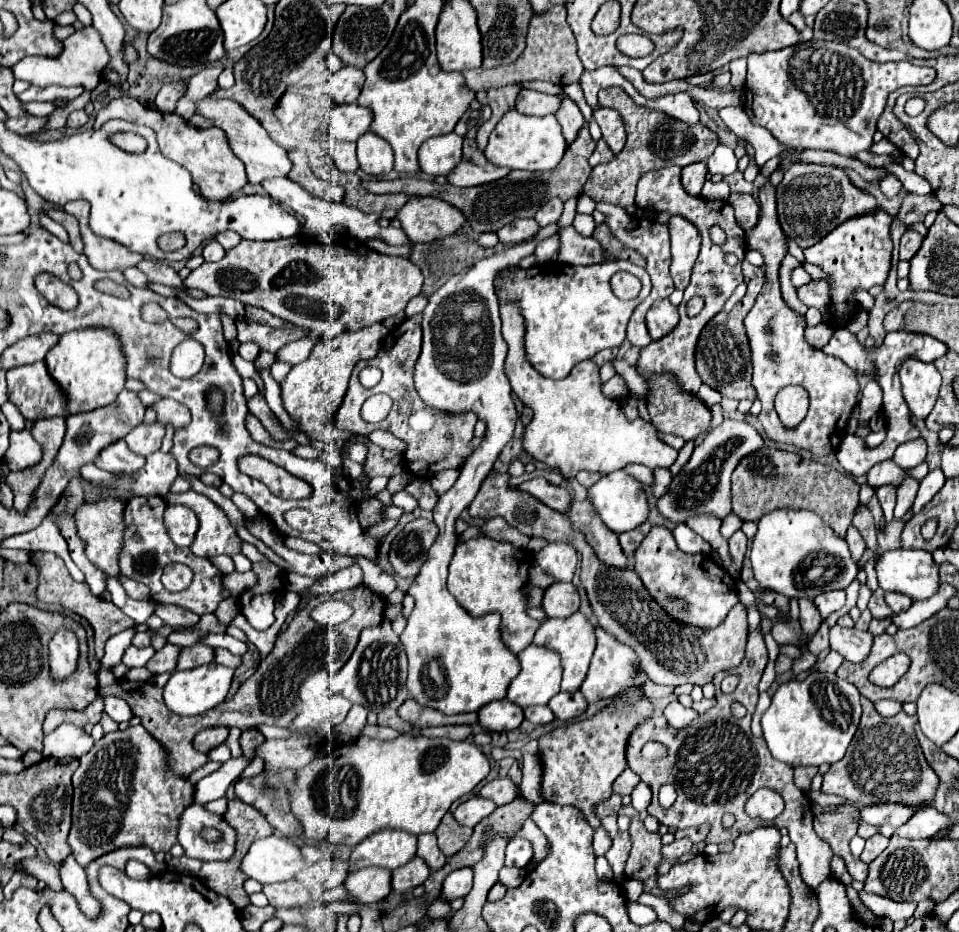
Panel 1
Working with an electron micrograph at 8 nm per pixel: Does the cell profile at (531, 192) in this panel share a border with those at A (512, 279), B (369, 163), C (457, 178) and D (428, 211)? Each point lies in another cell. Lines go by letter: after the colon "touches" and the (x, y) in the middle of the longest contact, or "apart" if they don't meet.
A: apart
B: touches (373, 177)
C: touches (478, 184)
D: touches (445, 202)

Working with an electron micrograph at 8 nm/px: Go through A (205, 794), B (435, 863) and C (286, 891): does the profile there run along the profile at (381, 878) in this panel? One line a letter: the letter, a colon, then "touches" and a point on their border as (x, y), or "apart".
A: apart
B: apart
C: apart

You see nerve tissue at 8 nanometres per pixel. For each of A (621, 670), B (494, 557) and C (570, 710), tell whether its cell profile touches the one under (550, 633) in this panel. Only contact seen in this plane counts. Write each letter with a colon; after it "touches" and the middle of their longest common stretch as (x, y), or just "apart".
A: touches (591, 657)
B: touches (535, 631)
C: touches (570, 691)

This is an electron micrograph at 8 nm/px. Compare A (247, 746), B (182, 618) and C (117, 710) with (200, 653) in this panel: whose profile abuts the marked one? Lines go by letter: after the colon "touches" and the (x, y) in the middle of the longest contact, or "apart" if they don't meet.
A: apart
B: apart
C: apart

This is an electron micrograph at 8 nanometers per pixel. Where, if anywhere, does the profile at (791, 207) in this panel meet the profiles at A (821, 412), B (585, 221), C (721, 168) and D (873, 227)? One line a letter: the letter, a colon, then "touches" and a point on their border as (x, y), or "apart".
A: touches (777, 213)
B: apart
C: apart
D: touches (837, 226)

